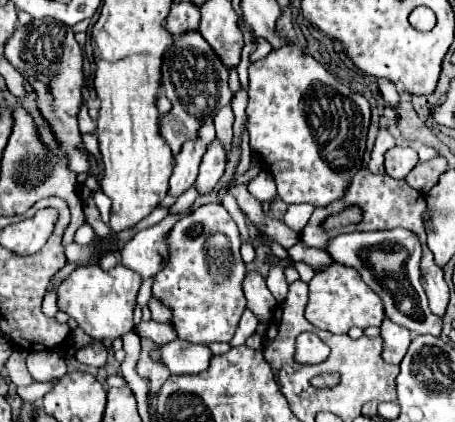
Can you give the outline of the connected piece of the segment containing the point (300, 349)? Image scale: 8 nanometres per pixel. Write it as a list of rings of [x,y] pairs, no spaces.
[[[301,333],[295,345],[295,361],[305,365],[321,363],[329,355],[329,347],[317,339],[315,333]]]

